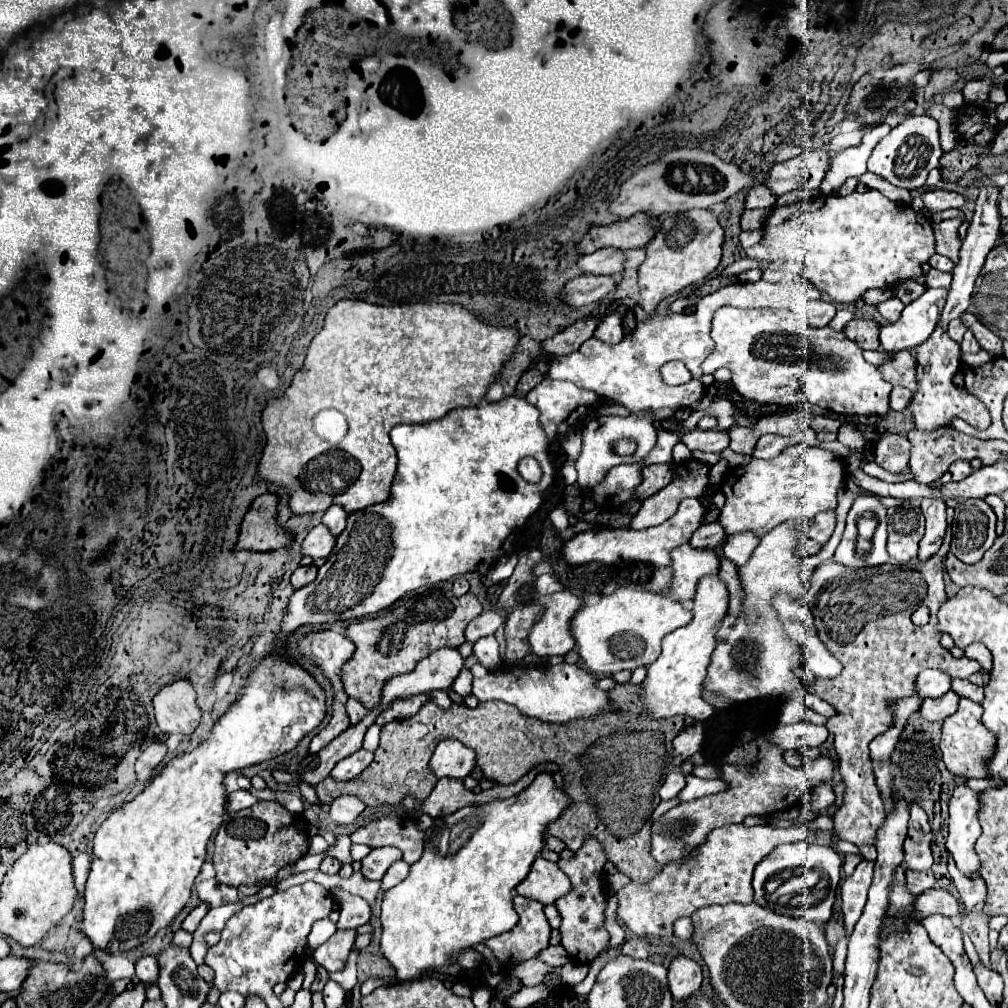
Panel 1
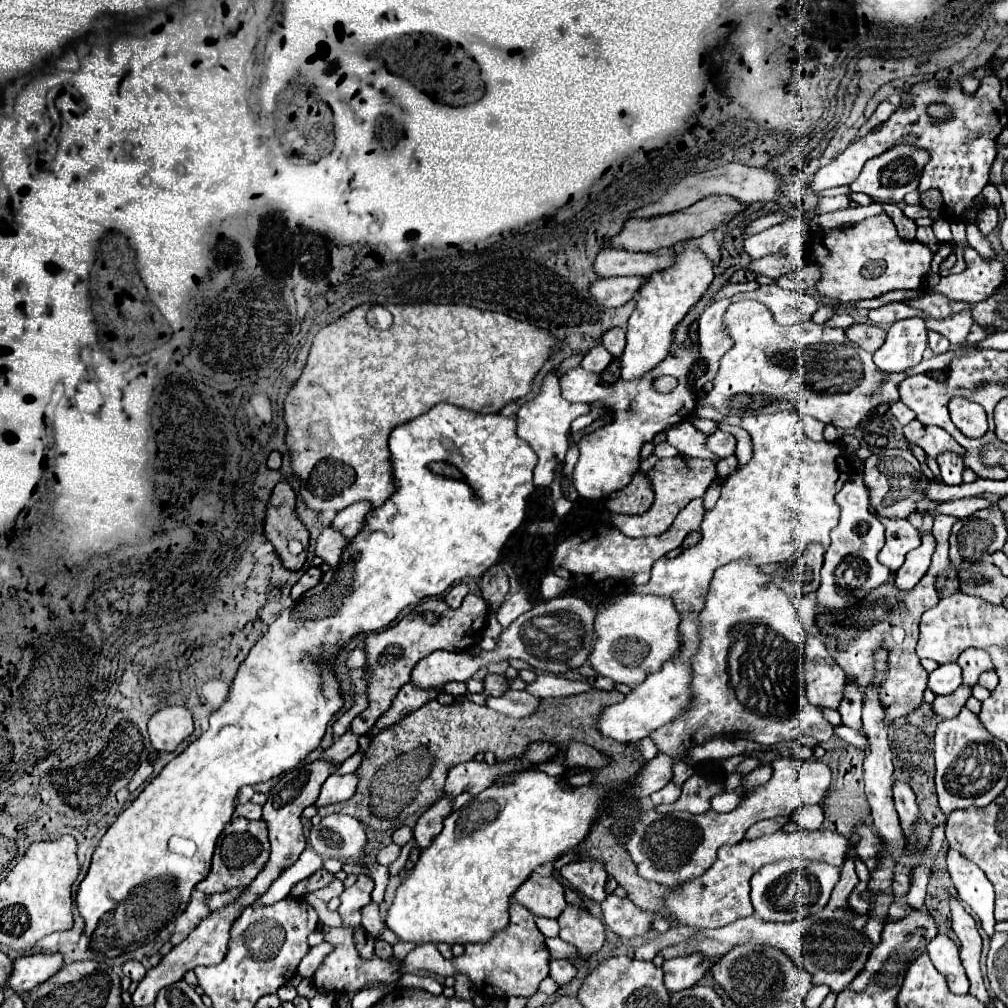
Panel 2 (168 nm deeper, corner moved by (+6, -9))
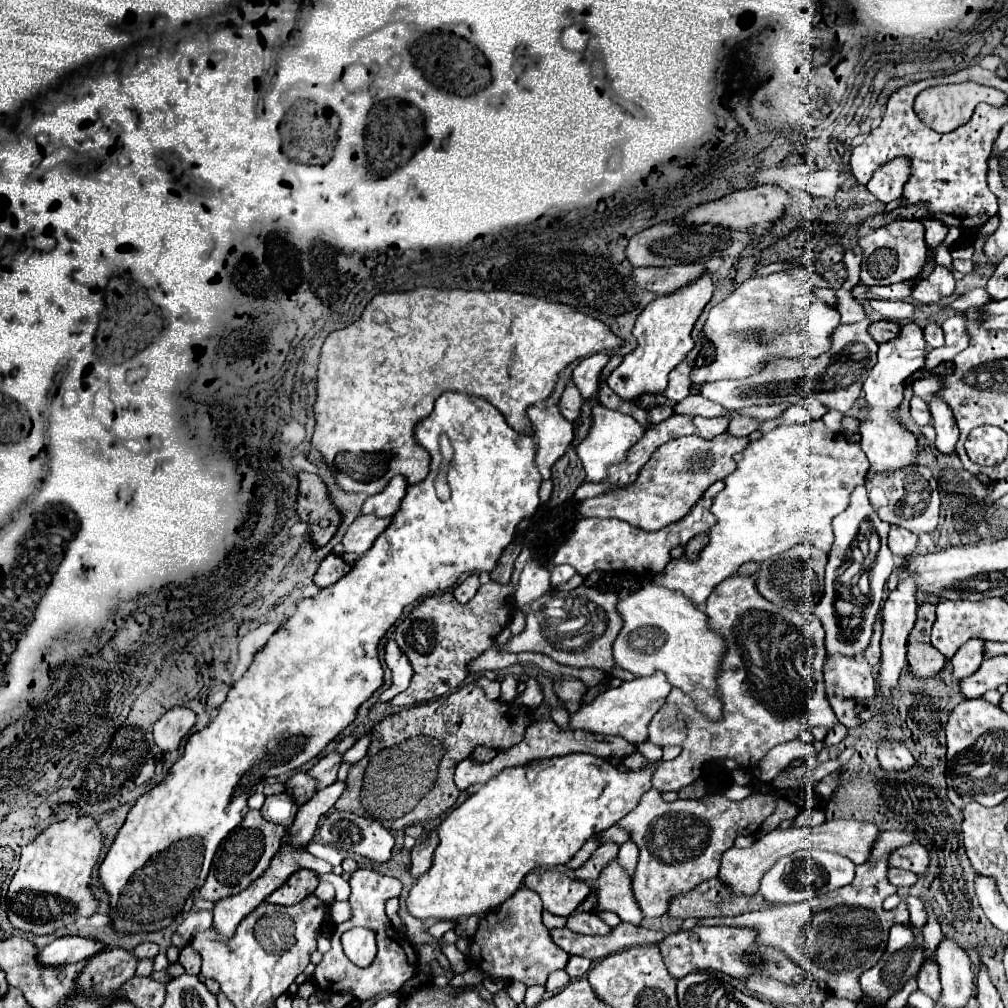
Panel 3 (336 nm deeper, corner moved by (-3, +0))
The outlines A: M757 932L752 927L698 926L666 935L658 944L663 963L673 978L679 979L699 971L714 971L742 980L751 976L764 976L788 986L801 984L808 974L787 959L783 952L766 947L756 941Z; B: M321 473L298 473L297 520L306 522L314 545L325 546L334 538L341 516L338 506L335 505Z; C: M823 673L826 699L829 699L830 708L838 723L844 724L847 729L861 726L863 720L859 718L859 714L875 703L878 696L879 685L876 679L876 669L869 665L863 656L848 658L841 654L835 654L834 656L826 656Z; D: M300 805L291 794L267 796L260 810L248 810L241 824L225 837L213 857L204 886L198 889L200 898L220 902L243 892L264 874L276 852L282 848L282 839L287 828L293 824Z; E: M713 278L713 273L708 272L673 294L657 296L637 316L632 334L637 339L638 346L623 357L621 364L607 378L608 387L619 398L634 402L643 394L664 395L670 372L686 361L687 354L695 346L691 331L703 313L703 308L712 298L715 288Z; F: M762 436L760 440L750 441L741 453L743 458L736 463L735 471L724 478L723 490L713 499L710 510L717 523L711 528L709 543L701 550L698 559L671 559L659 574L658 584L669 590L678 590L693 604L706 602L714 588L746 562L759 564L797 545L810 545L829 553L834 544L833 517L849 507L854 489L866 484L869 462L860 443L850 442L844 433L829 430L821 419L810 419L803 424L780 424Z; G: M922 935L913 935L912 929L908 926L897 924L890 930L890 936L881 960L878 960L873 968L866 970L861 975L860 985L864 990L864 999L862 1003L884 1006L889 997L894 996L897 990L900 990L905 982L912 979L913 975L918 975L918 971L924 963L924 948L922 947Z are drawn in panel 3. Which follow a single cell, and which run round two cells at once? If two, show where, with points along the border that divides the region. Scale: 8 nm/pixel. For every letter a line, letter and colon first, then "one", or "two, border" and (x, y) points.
A: one
B: one
C: one
D: two, border (260, 810), (260, 813), (266, 819), (286, 828)
E: one
F: one
G: one

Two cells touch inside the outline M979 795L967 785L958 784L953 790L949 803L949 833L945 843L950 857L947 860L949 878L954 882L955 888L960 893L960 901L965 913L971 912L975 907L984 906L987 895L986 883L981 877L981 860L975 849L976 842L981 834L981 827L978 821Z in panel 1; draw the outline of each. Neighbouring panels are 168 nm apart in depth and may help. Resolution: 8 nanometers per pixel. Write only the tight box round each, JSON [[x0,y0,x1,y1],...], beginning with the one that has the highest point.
[[945,784,981,879],[947,858,987,913]]

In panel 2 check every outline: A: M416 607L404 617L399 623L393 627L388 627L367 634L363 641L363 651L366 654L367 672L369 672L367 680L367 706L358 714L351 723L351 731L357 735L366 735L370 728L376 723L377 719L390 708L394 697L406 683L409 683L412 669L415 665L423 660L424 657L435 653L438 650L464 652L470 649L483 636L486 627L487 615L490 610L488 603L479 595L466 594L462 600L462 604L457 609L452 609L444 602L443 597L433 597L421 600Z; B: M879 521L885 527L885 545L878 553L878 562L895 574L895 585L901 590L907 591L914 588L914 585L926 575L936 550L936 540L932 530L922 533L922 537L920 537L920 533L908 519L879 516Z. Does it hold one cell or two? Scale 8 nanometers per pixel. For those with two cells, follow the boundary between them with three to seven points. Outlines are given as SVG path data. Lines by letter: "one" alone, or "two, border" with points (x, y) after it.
A: one
B: two, border (921, 537), (920, 543), (906, 554), (903, 563), (894, 573)

